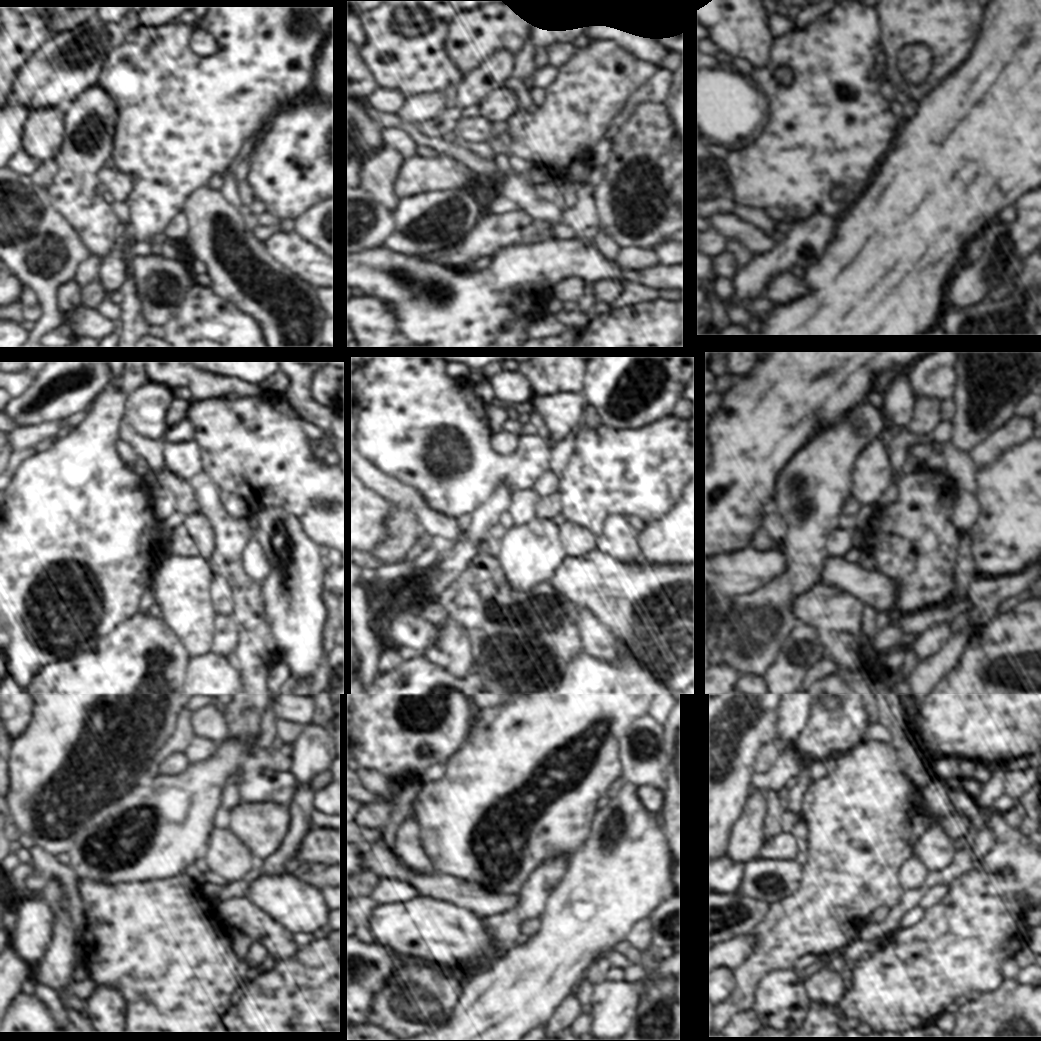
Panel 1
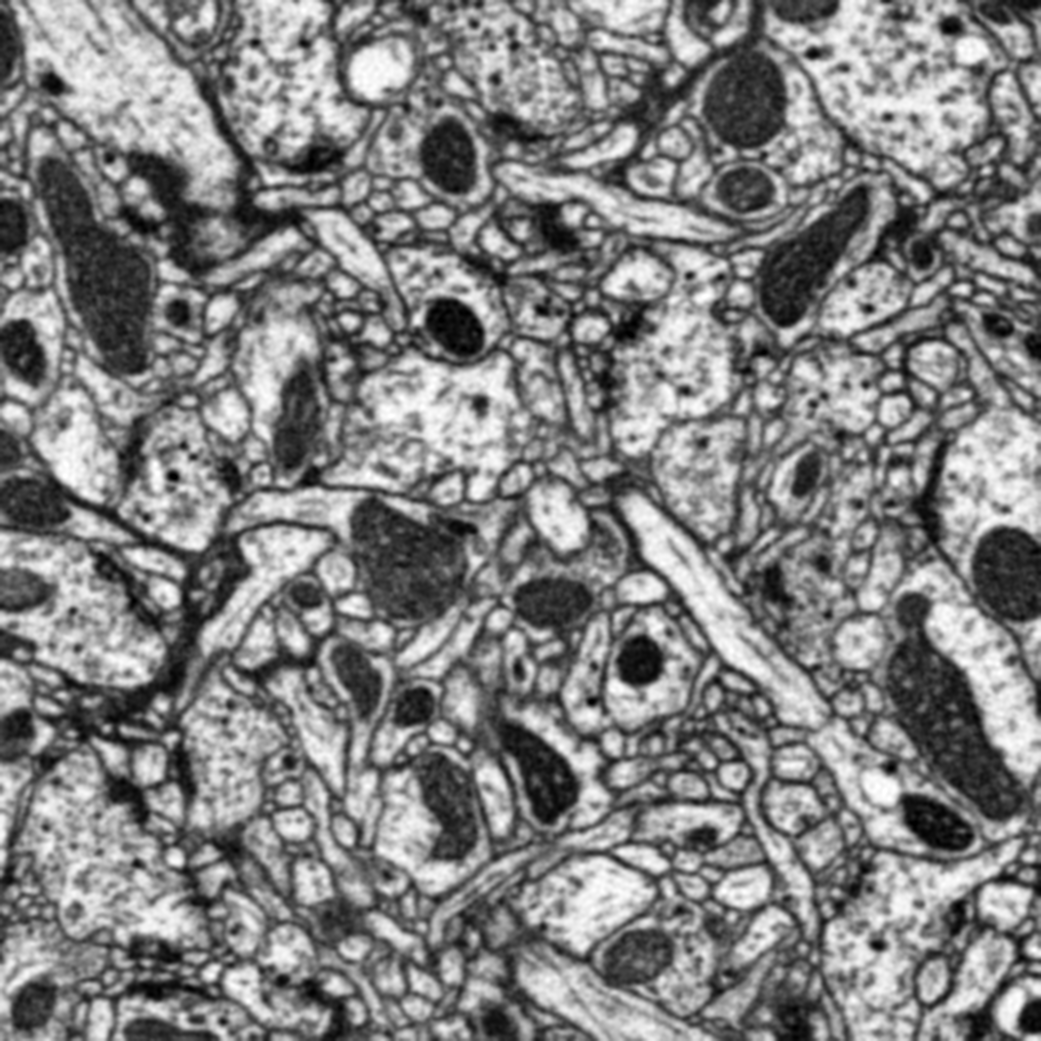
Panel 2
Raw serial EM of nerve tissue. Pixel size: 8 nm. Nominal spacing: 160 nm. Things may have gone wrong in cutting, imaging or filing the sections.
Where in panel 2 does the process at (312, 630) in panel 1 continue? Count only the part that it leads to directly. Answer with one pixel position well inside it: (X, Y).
(801, 474)

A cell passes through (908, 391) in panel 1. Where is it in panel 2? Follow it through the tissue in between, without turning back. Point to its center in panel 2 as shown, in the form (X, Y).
(219, 314)

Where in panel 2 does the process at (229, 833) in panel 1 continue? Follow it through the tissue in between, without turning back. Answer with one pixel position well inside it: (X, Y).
(817, 847)

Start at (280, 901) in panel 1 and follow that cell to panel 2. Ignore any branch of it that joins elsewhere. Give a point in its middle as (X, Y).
(746, 889)

